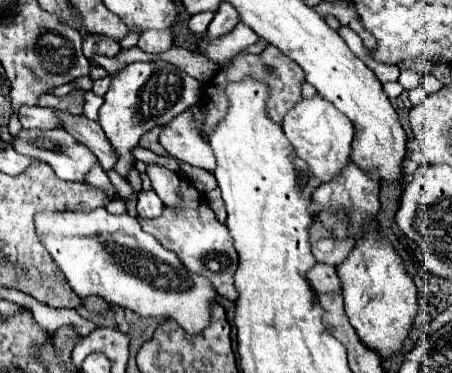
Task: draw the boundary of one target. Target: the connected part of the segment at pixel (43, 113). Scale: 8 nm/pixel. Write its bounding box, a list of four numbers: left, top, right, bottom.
[18,106,60,130]

